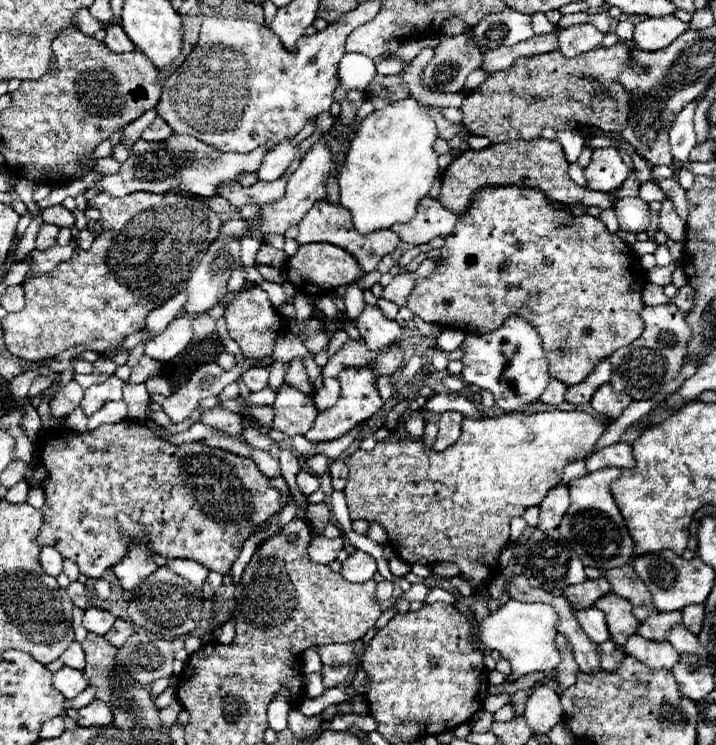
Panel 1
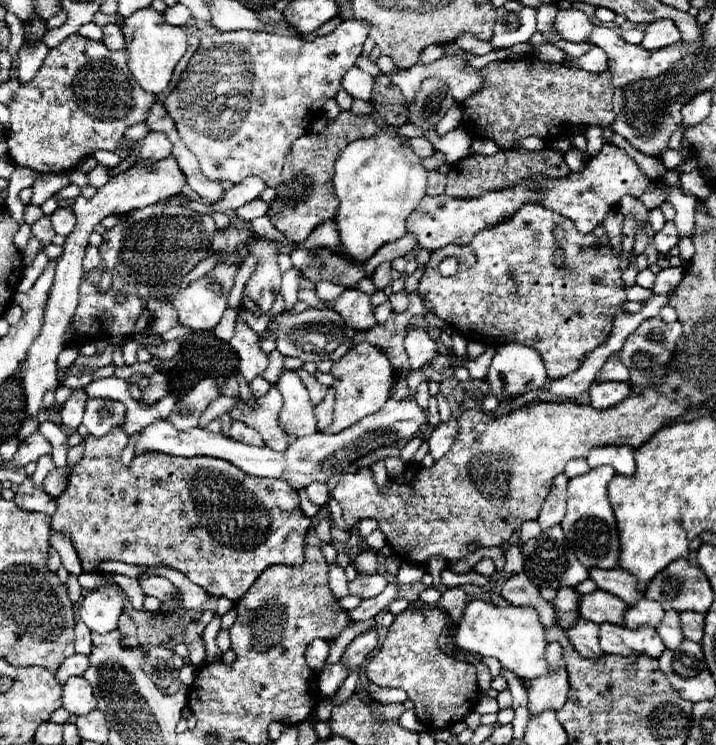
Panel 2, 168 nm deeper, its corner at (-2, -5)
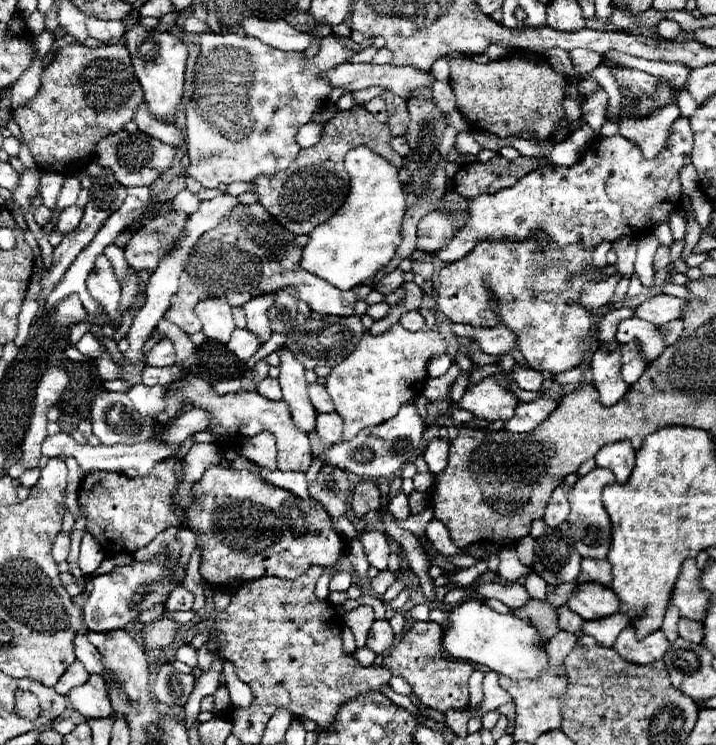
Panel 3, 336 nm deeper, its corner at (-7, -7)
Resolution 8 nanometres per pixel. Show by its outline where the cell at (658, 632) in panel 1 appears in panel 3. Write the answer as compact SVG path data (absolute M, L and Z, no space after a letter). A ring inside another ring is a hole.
M622 613L608 615L604 619L594 619L594 621L584 621L582 625L582 635L592 635L598 639L604 647L612 647L618 633L630 625L630 619Z

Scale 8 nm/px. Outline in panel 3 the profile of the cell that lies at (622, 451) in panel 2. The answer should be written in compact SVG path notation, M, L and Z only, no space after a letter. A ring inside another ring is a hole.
M626 439L620 443L610 443L602 447L596 455L598 467L606 467L616 475L618 483L626 483L634 469L634 447Z

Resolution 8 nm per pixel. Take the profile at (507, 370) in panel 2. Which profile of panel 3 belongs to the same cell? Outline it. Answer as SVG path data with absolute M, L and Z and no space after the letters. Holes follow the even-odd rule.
M518 365L512 371L512 375L514 375L520 389L526 389L526 391L540 391L542 389L542 373L540 371Z

